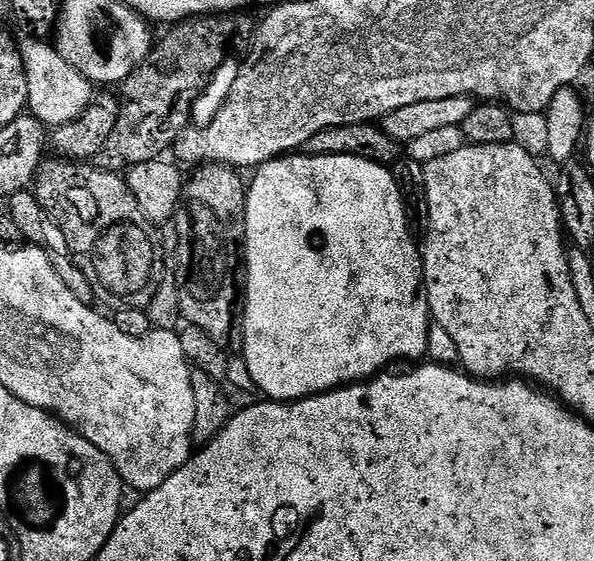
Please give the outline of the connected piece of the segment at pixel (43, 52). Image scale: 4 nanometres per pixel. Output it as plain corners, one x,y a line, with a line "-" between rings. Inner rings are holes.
24,39
22,43
18,45
18,50
23,60
23,73
27,75
27,108
30,115
51,130
75,123
75,119
91,104
91,81
61,58
54,43
46,39

